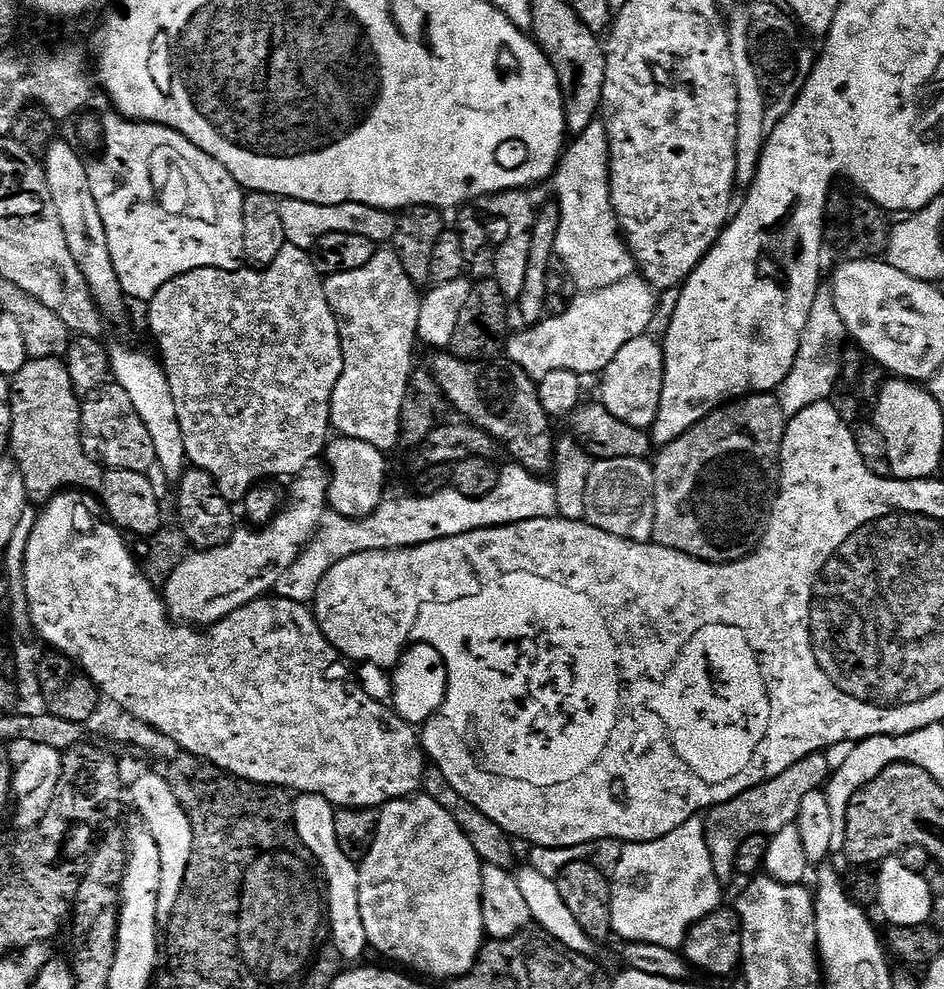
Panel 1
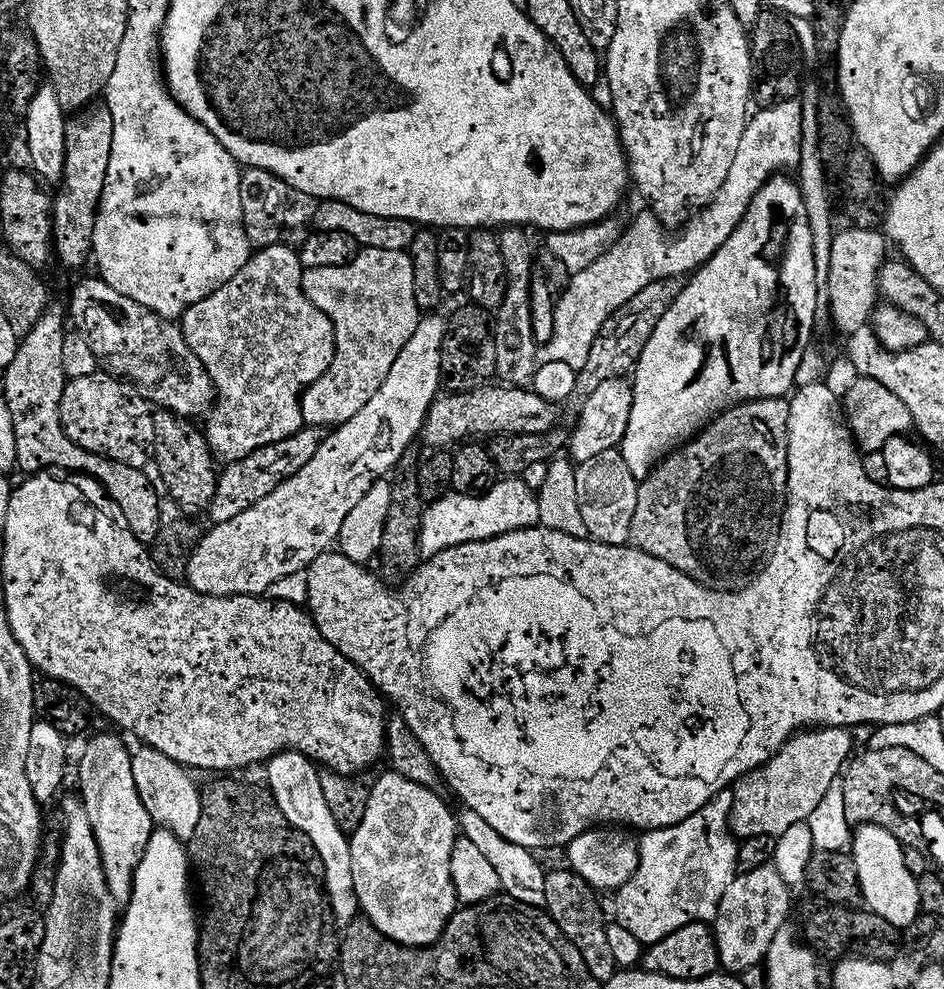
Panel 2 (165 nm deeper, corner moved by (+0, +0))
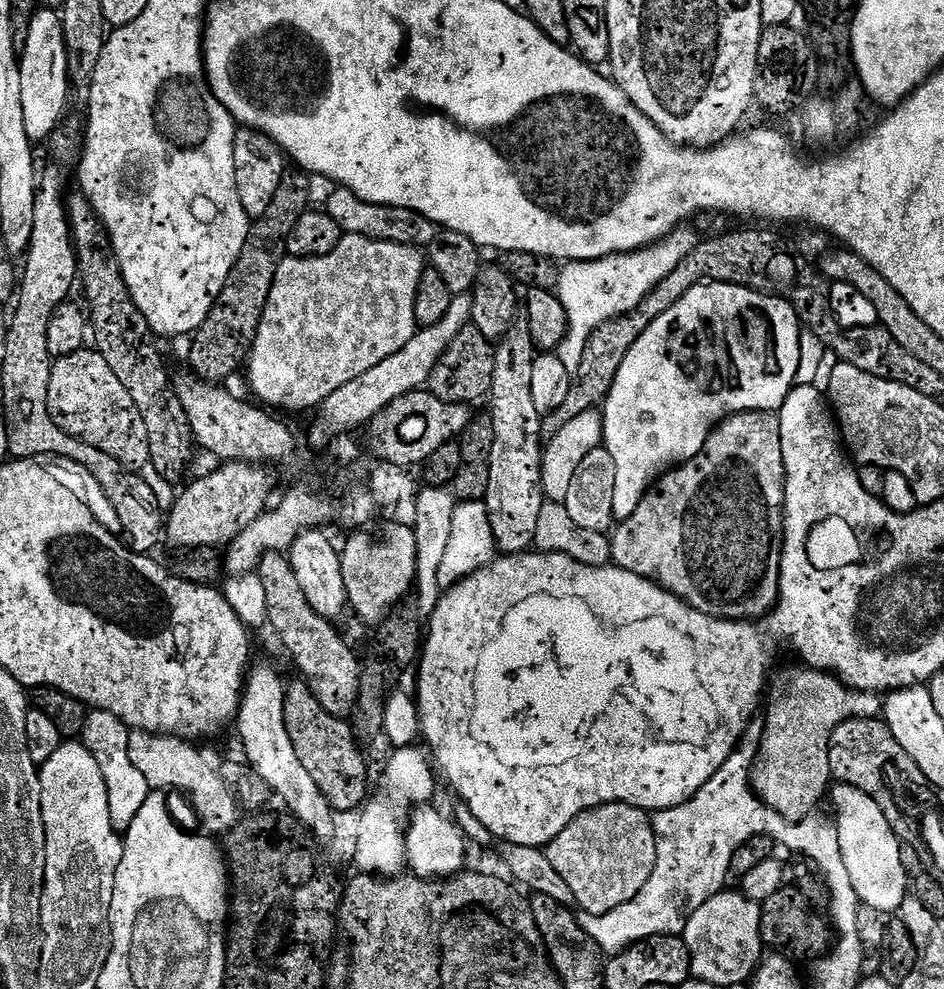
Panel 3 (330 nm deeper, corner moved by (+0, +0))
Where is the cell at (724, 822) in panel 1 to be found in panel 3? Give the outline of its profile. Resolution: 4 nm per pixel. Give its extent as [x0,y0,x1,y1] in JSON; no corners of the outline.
[750,666,882,822]

